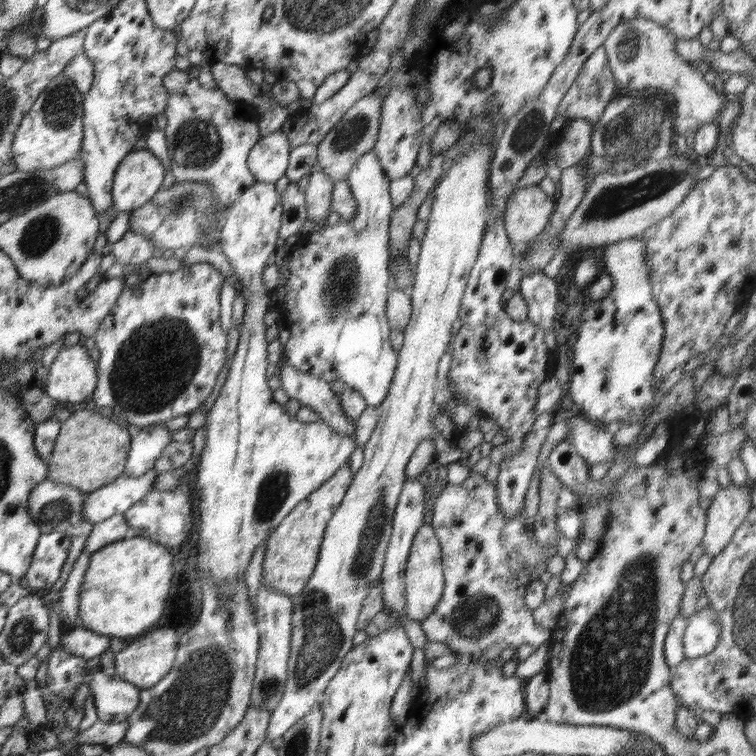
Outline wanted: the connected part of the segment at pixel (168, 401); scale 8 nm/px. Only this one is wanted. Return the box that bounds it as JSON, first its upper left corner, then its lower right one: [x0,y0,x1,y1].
[90,262,227,428]

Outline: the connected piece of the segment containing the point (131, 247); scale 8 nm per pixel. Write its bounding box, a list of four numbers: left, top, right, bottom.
[111,230,156,266]

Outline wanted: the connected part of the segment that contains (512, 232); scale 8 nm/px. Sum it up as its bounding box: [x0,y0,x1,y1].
[503,185,555,246]

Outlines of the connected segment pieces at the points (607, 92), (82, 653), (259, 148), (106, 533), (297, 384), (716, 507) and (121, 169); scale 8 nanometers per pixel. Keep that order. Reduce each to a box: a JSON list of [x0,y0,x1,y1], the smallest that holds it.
[[556,47,617,126],[60,626,110,660],[247,130,291,183],[83,514,128,554],[280,362,356,437],[701,481,753,557],[111,150,166,211]]

